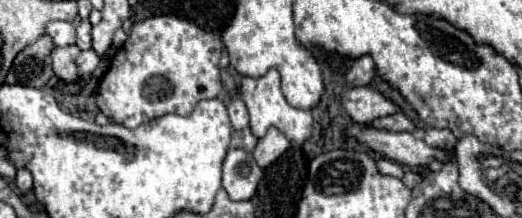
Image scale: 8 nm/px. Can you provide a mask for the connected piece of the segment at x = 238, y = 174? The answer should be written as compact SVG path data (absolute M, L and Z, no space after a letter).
M229 150L223 162L223 188L227 190L231 200L249 200L259 180L263 178L263 170L255 164L253 156L245 150Z

